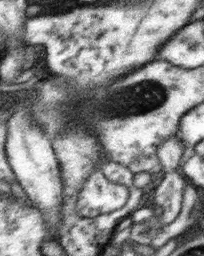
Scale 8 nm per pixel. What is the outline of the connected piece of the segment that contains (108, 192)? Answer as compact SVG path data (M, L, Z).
M102 166L92 174L89 183L80 194L79 212L84 216L98 217L122 209L132 197L131 188L122 183L114 183L104 175Z

